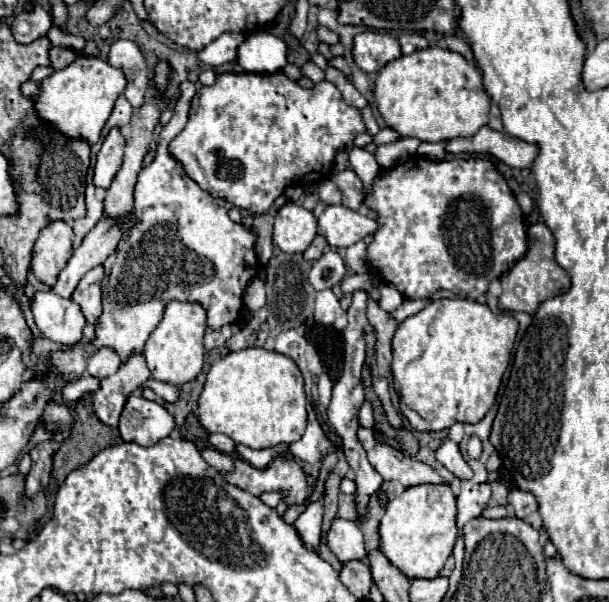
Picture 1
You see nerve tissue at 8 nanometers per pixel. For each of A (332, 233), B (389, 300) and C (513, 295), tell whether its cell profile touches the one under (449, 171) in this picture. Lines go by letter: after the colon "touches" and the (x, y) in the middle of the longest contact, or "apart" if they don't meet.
A: touches (377, 228)
B: touches (395, 287)
C: touches (519, 258)

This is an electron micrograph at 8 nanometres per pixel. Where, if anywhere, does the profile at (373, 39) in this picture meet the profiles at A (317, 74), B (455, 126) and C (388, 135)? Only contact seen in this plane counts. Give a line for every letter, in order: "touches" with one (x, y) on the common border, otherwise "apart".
A: apart
B: touches (386, 63)
C: apart

